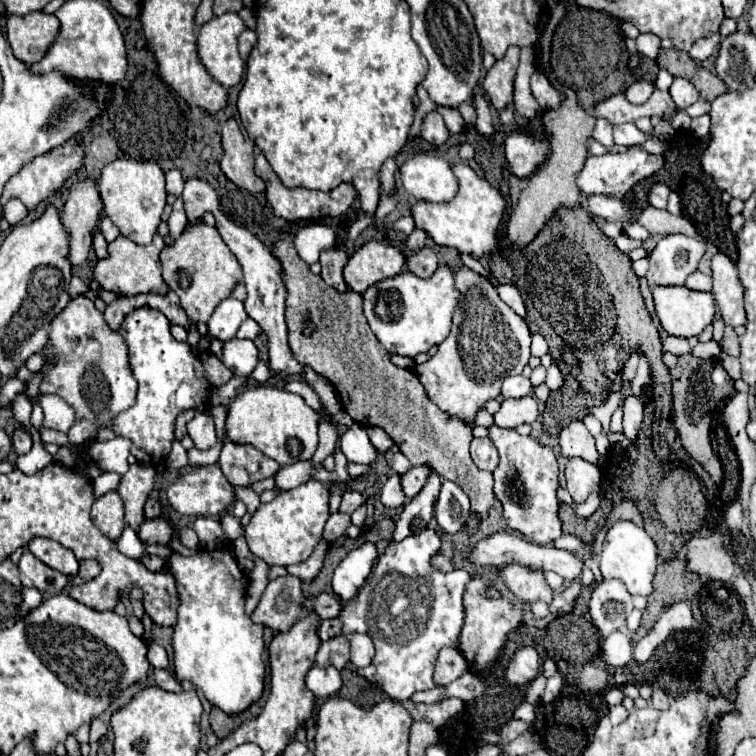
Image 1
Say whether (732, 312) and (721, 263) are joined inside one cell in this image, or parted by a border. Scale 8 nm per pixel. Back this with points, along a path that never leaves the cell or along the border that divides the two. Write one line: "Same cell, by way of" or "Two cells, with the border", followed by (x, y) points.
Same cell, by way of (722, 288)

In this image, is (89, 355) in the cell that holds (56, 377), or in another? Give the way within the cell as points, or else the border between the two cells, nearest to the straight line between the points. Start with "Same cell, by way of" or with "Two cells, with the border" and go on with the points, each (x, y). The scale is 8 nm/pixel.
Same cell, by way of (69, 370)

